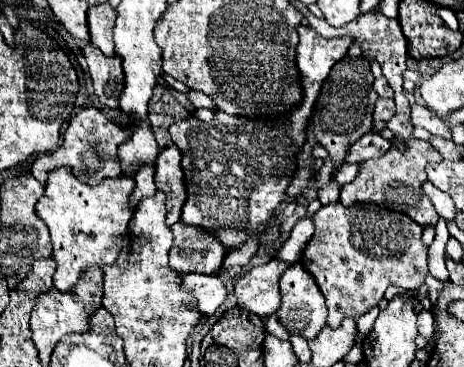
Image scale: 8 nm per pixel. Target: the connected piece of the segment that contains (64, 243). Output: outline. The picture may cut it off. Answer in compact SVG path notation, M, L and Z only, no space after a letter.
M55 168L49 172L45 184L45 196L37 202L37 216L49 226L53 258L57 260L57 272L53 276L53 286L65 292L75 282L85 266L115 264L123 236L127 234L127 224L133 216L129 196L135 188L135 178L125 174L121 178L105 178L95 186L81 182L71 168Z

